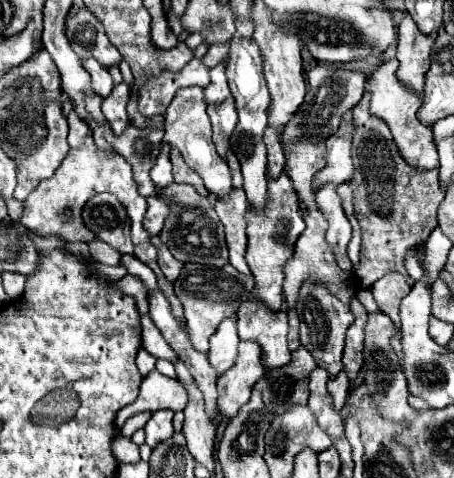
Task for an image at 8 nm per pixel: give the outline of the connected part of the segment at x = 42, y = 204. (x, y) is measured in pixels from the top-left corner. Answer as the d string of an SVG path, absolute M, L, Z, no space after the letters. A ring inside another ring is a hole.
M90 135L86 137L86 143L82 147L70 149L68 155L64 157L62 165L56 169L54 177L50 181L42 181L42 185L38 185L36 193L24 201L26 213L22 215L20 223L26 225L32 233L36 233L40 237L58 237L62 241L84 241L84 243L88 243L90 239L94 239L94 235L90 233L90 229L86 229L82 225L80 209L94 193L102 193L102 191L114 193L118 197L118 201L124 205L124 209L130 217L134 255L146 265L156 261L158 249L152 243L152 235L142 225L144 215L146 215L146 197L142 197L138 193L138 185L132 177L130 165L120 155L102 157L102 153L98 153L98 149L94 149ZM62 205L70 205L70 209L74 209L74 225L66 225L66 221L62 221L62 217L58 217L58 213L62 213Z

